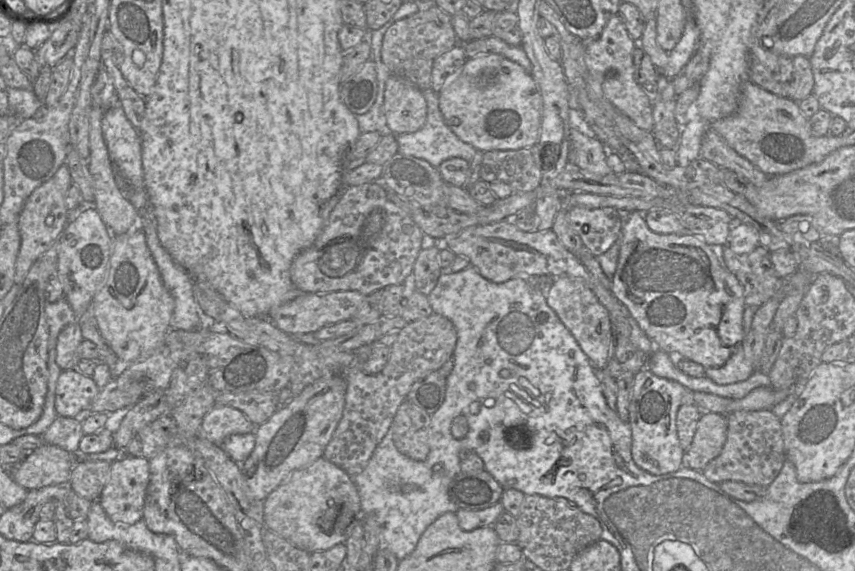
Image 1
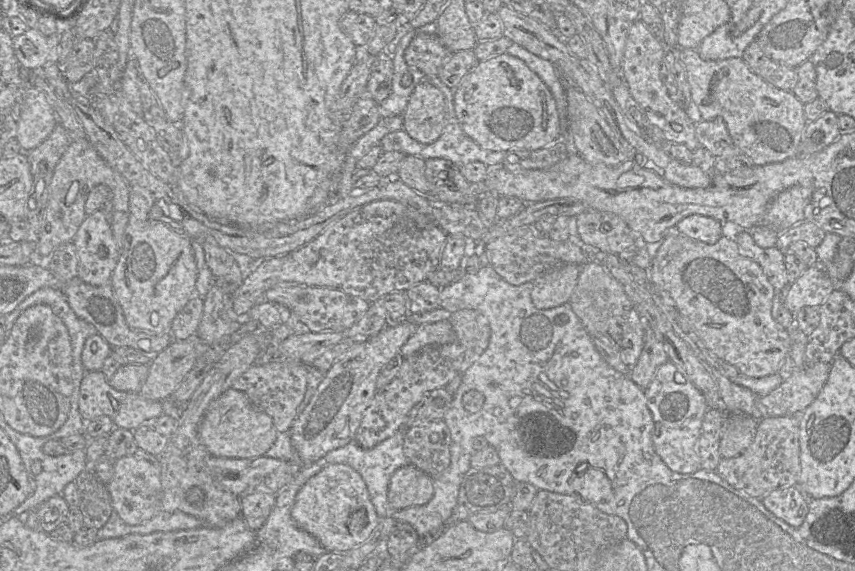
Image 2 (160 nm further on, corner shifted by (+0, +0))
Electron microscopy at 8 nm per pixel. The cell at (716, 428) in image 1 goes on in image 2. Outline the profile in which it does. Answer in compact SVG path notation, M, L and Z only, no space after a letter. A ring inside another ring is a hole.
M728 414L722 426L720 455L722 459L736 457L753 442L758 422L750 416Z

